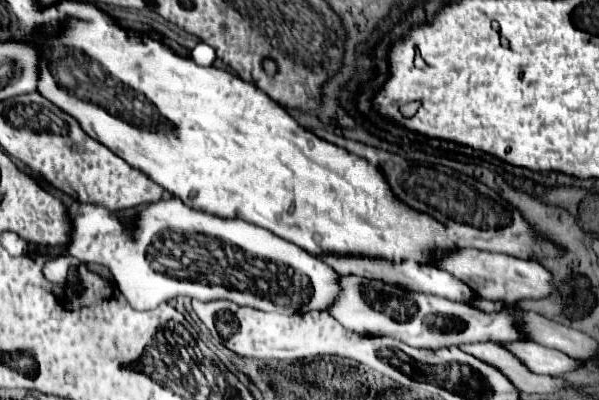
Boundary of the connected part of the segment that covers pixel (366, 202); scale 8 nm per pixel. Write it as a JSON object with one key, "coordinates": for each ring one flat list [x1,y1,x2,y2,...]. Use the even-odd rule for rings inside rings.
{"coordinates":[[66,18,64,20,64,30,60,32,58,40,54,42,56,46,52,50,44,48,44,58,42,58,42,64,40,64,38,92,42,96,46,96,50,102,54,102,58,108,68,112,70,116,74,116,80,122,80,126,86,130,86,134,90,134,98,142,106,144,114,154,118,154,130,166,134,166,134,168,142,170,144,174,148,174,156,184,164,186,164,190,168,190,172,196,184,200,194,210,204,210,208,214,220,214,220,218,242,218,246,222,252,222,256,226,272,230,280,238,300,246,306,252,336,254,336,256,360,254,362,258,388,258,388,260,394,260,394,262,416,262,416,264,428,264,428,266,436,268,436,264,440,260,444,260,448,254,458,252,462,248,462,246,458,246,452,232,442,222,438,222,430,214,424,214,424,212,408,206,406,202,400,202,400,198,396,198,396,194,392,194,392,190,388,186,388,180,384,178,382,170,376,164,372,164,372,162,368,162,364,158,358,158,356,154,344,150,342,146,338,146,334,142,318,138,316,134,312,134,310,130,300,126,288,114,288,110,284,106,274,102,256,84,250,84,250,82,238,78,238,76,234,76,232,72,226,72,226,70,220,70,220,68,214,68,214,66,202,68,202,66,194,64,190,58,178,56,168,46,158,48,156,52,154,50,140,52,142,42,144,42,142,36,136,34,136,32,130,32,128,36,120,36,118,30,104,32,94,22,82,22,82,20]]}

